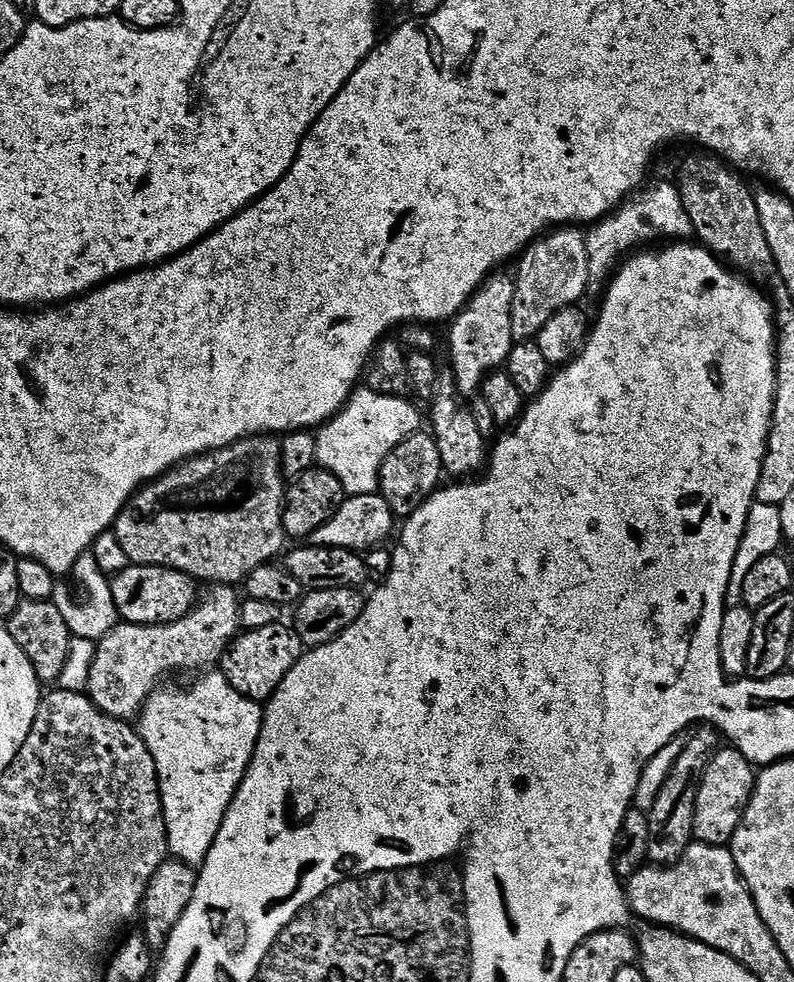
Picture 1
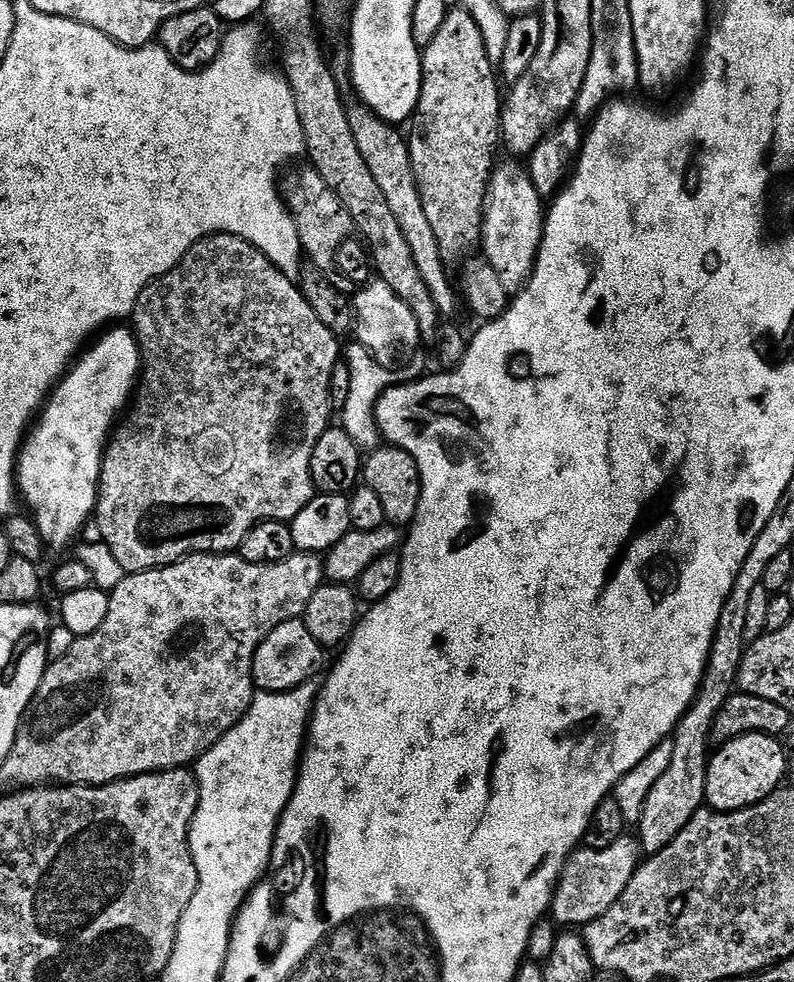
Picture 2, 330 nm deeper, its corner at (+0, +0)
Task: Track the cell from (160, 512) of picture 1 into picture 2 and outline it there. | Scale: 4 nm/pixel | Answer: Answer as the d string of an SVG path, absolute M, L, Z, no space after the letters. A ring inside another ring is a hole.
M218 232L192 244L174 270L162 274L144 287L136 299L130 327L140 344L142 375L134 393L134 403L127 413L128 421L124 425L121 423L111 433L105 447L94 513L94 524L96 520L100 527L99 539L110 546L114 558L122 562L125 573L165 568L193 554L232 554L239 549L242 538L246 538L246 534L250 534L250 530L264 520L292 521L314 495L310 458L314 454L314 446L330 427L332 375L336 372L336 363L342 360L341 341L322 324L300 291L297 281L288 278L270 262L266 254L242 237Z

